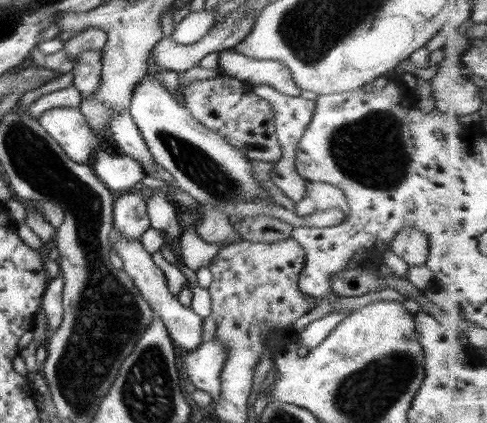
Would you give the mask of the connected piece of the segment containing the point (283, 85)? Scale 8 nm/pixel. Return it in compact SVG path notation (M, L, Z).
M231 49L218 52L218 69L222 75L228 75L252 86L266 84L285 96L299 96L301 89L294 82L291 71L284 64L274 60L251 60Z

